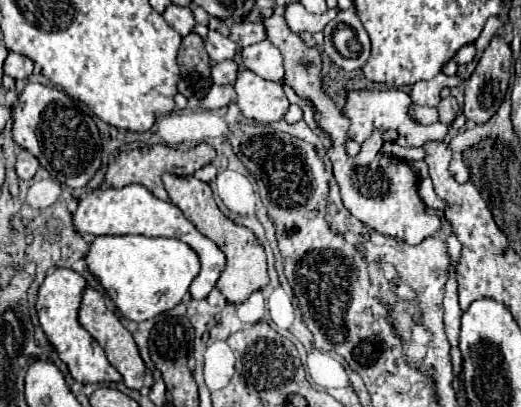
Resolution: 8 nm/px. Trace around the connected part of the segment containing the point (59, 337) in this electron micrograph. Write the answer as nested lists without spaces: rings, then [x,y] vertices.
[[[57,268],[47,274],[43,286],[39,288],[39,300],[37,300],[37,314],[43,332],[51,340],[51,344],[57,348],[59,358],[69,366],[71,376],[77,382],[83,384],[97,384],[97,382],[119,382],[121,374],[109,364],[105,350],[99,346],[99,342],[79,324],[79,306],[81,306],[81,294],[87,286],[87,280],[69,268]]]

